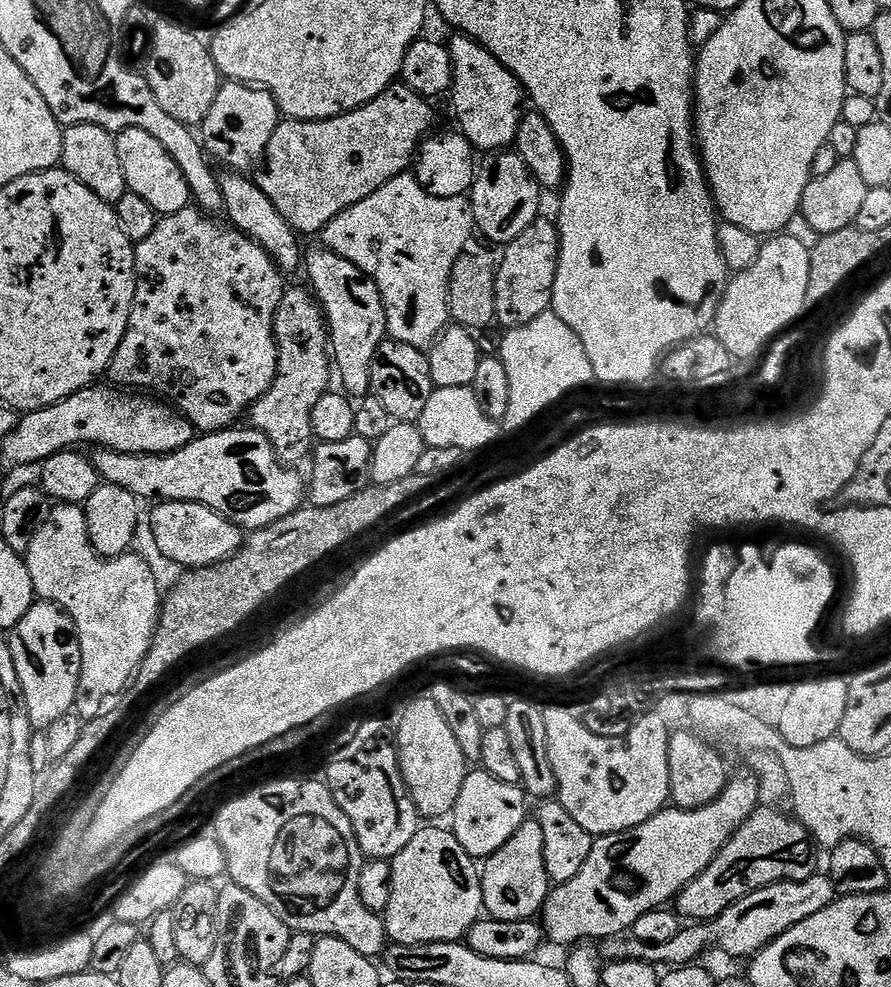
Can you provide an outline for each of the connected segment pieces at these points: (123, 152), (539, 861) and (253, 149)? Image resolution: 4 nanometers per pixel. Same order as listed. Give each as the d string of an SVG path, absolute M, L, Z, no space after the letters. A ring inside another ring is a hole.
M131 128L115 133L116 145L118 146L118 162L122 162L122 174L126 174L126 186L129 192L138 194L138 198L150 202L154 210L161 216L178 214L178 210L189 207L193 203L192 191L186 182L186 174L170 158L170 150L154 138L146 130Z
M529 818L514 830L514 838L483 861L480 881L484 895L484 912L502 922L531 920L541 915L548 901L550 881L546 874L546 858L542 854L542 826L539 819Z
M239 82L221 83L202 125L204 150L213 161L221 160L225 169L255 169L263 161L264 152L281 119L280 108L267 88Z

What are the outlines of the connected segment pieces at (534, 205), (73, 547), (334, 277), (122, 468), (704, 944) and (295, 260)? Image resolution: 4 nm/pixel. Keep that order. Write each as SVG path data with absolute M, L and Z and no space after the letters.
M501 150L479 165L476 180L472 184L470 199L476 228L488 240L499 246L506 246L530 226L540 215L540 195L542 189L534 178L530 166L522 162L515 150Z
M53 503L47 509L46 518L41 520L38 530L34 534L34 538L30 538L30 546L27 552L23 553L24 564L28 568L30 574L30 582L32 583L32 591L41 601L49 604L58 605L62 611L76 624L76 633L78 634L78 642L80 643L80 681L78 682L78 694L76 695L75 711L81 720L87 722L100 715L105 711L107 700L112 700L124 687L133 683L136 671L140 668L140 663L146 658L146 654L152 645L152 639L156 633L156 625L160 622L160 606L162 603L162 588L156 585L156 576L152 573L152 568L140 556L132 556L133 554L125 554L122 556L102 556L100 551L92 545L92 539L88 533L88 523L86 522L86 514L83 507L79 504L61 504Z
M323 247L307 249L306 268L312 279L311 291L324 309L324 319L328 322L330 355L334 361L334 372L339 387L349 397L363 398L372 390L370 370L378 346L388 336L386 305L378 286L354 262L346 262L338 254Z
M233 426L219 432L197 435L186 446L176 452L167 452L165 456L135 456L129 452L116 452L113 448L100 448L91 453L92 465L98 470L101 481L105 484L117 484L119 488L130 490L136 497L160 496L161 501L185 500L201 503L222 514L241 529L255 530L268 528L274 522L286 518L306 500L306 480L299 476L295 467L283 463L272 448L266 434L251 426Z
M817 874L805 880L783 880L749 896L743 896L715 920L692 922L681 927L680 932L670 938L670 942L647 944L628 934L609 938L603 941L602 956L605 961L644 960L657 966L688 966L699 961L696 959L707 948L720 947L728 956L751 958L768 944L774 943L782 934L786 934L786 930L798 926L798 922L814 918L818 910L826 910L826 906L833 904L837 898L836 884L828 874Z
M226 172L221 175L223 211L228 214L229 223L256 240L273 256L278 268L285 273L294 271L302 264L302 248L300 252L299 235L289 226L289 223L278 214L274 204L270 202L263 190L251 177L244 177L240 172Z

